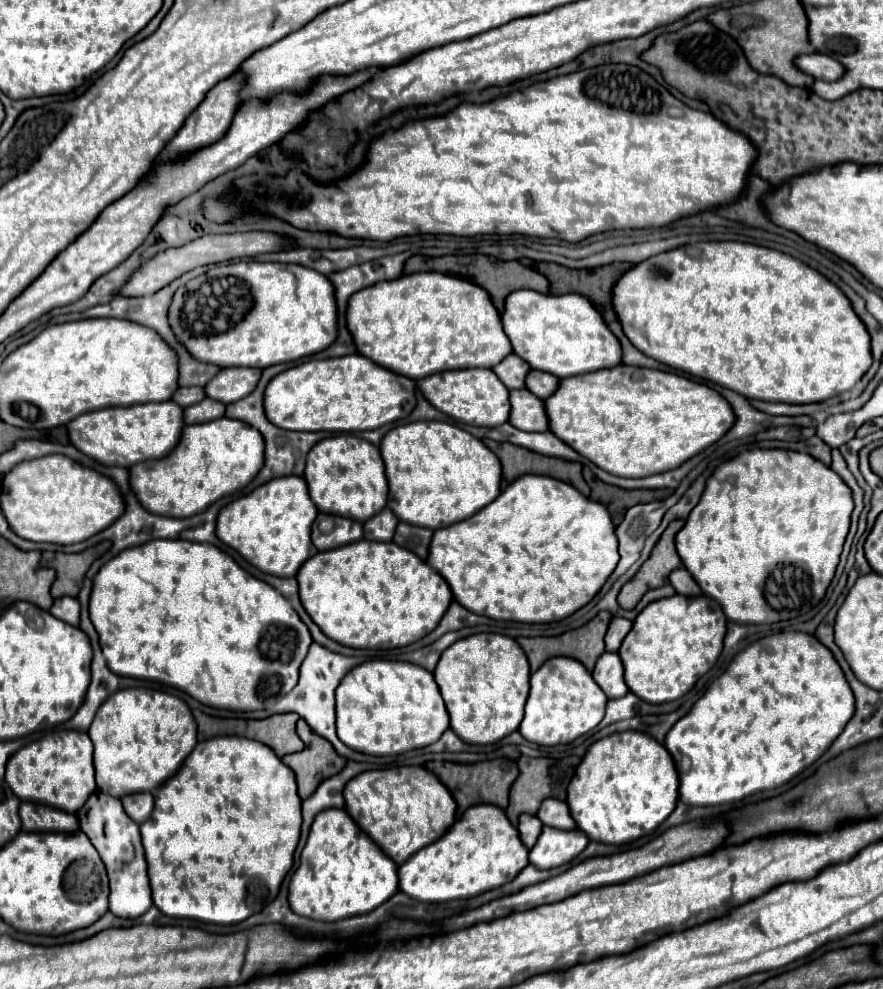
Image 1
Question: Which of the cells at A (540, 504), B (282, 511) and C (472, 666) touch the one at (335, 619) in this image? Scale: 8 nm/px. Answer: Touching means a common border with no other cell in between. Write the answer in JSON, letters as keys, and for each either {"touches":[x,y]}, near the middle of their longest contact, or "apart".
{"A":{"touches":[442,578]},"B":{"touches":[303,564]},"C":"apart"}

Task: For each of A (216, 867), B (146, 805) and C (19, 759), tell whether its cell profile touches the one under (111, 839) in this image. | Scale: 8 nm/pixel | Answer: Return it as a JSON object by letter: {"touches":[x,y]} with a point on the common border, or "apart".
{"A":{"touches":[147,866]},"B":{"touches":[128,814]},"C":{"touches":[86,801]}}

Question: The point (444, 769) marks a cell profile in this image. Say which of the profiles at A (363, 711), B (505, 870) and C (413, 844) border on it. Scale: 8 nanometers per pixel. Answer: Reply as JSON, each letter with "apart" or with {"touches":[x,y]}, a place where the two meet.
{"A":"apart","B":{"touches":[479,804]},"C":{"touches":[449,791]}}

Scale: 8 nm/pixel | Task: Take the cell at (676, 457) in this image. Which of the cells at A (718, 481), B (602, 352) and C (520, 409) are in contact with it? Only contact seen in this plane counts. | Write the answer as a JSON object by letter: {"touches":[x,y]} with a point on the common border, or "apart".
{"A":"apart","B":{"touches":[590,371]},"C":{"touches":[547,414]}}

